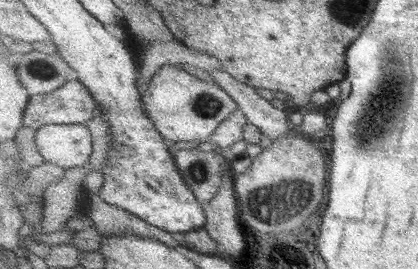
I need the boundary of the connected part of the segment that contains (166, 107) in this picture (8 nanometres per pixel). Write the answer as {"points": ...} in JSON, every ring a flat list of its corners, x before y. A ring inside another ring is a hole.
{"points":[[181,65,164,66,153,77,143,99,148,116,156,123,167,145,178,143,181,146,190,146,211,141,221,123,232,117,239,108,238,102,227,90,217,83,205,82,189,74]]}

